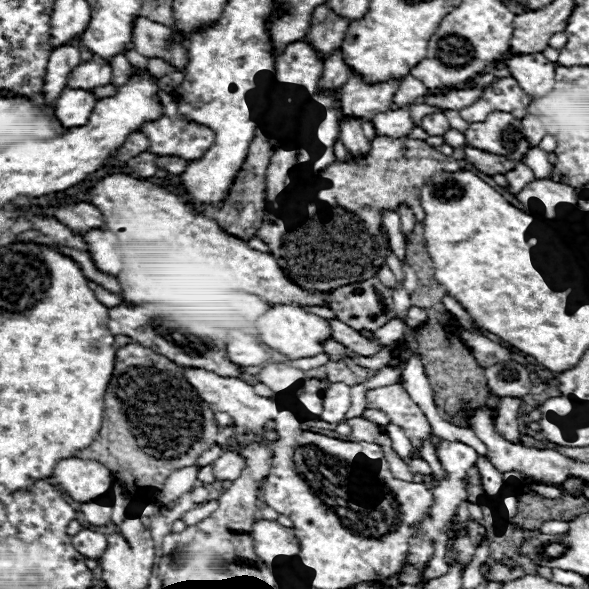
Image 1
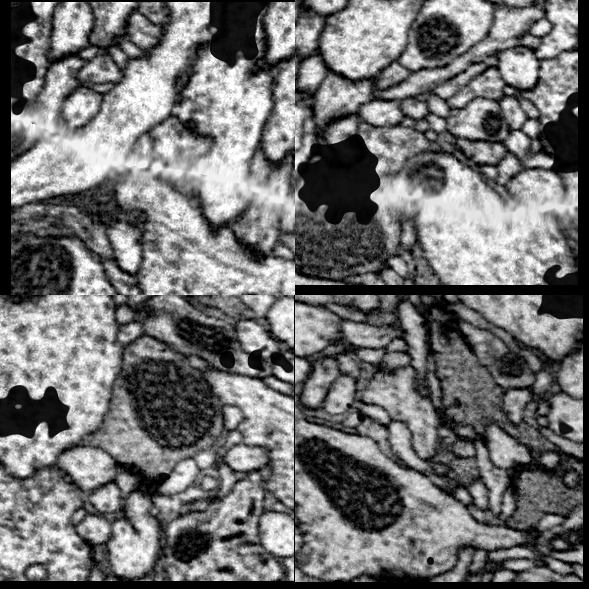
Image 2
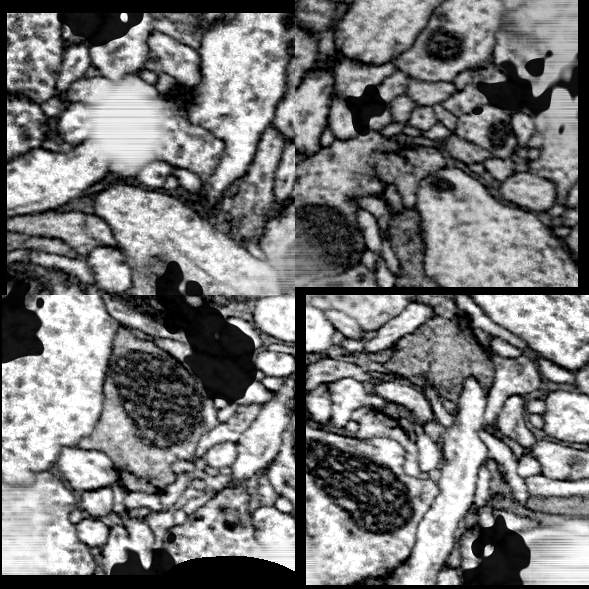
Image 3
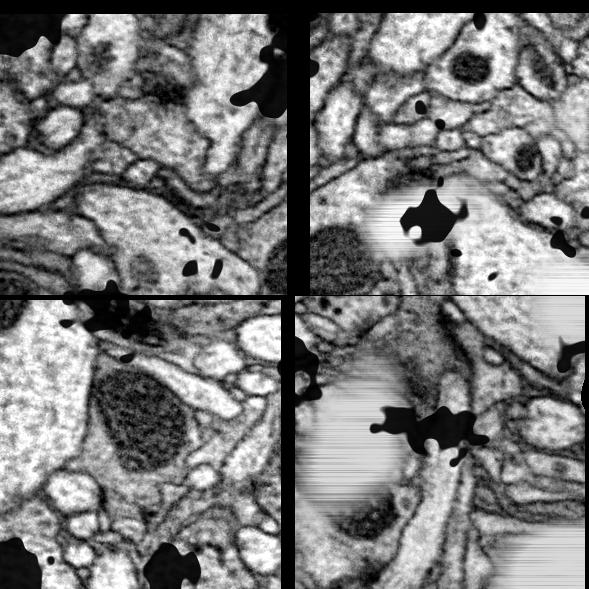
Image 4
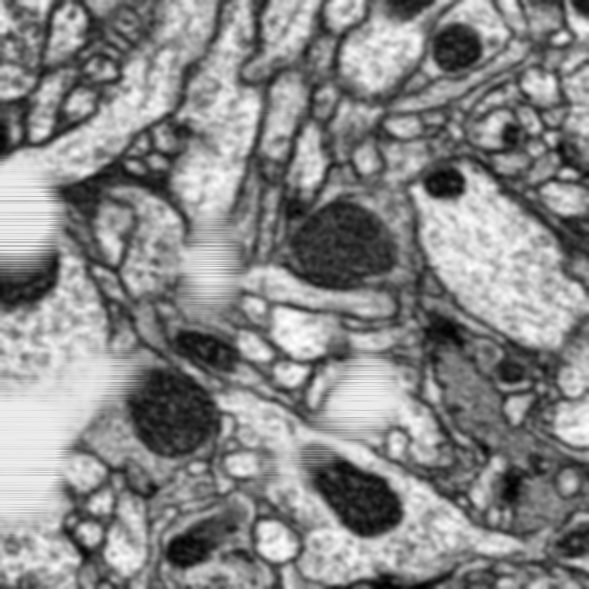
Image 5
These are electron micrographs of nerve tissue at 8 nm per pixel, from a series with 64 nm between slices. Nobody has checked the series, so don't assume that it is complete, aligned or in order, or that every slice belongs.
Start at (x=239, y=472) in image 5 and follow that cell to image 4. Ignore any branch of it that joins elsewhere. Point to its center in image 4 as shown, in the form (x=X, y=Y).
(x=202, y=478)

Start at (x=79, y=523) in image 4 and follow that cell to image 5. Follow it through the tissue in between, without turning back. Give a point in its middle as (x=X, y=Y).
(x=101, y=503)

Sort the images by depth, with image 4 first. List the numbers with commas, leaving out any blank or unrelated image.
4, 3, 1, 2, 5

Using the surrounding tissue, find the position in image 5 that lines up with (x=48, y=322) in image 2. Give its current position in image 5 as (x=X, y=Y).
(x=42, y=330)

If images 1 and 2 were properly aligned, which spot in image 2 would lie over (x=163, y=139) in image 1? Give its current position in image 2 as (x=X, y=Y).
(x=166, y=141)

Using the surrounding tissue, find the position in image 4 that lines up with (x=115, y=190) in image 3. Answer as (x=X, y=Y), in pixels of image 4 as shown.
(x=100, y=190)

